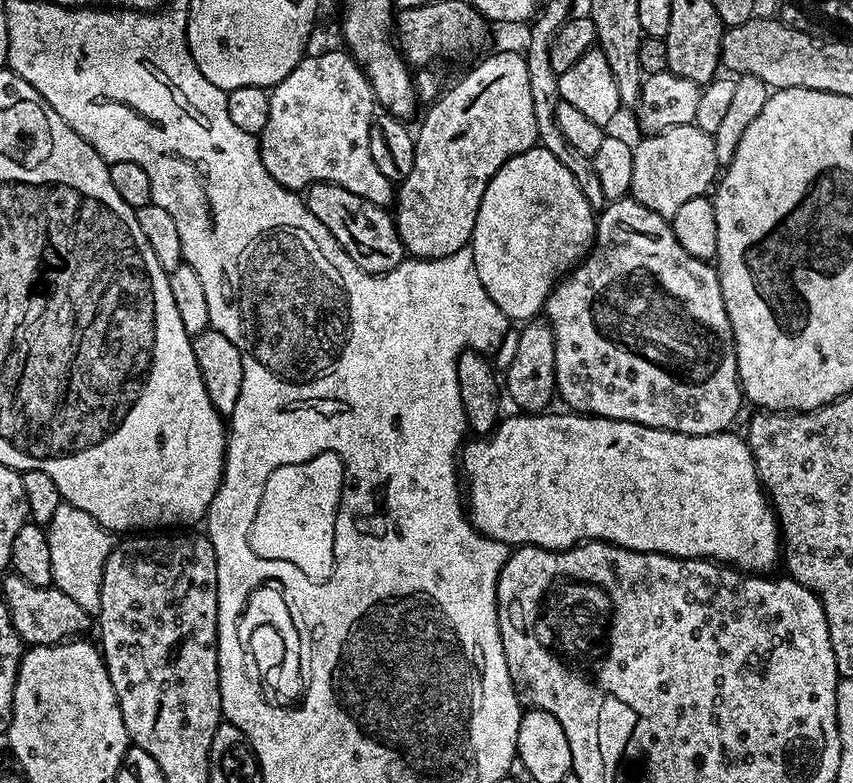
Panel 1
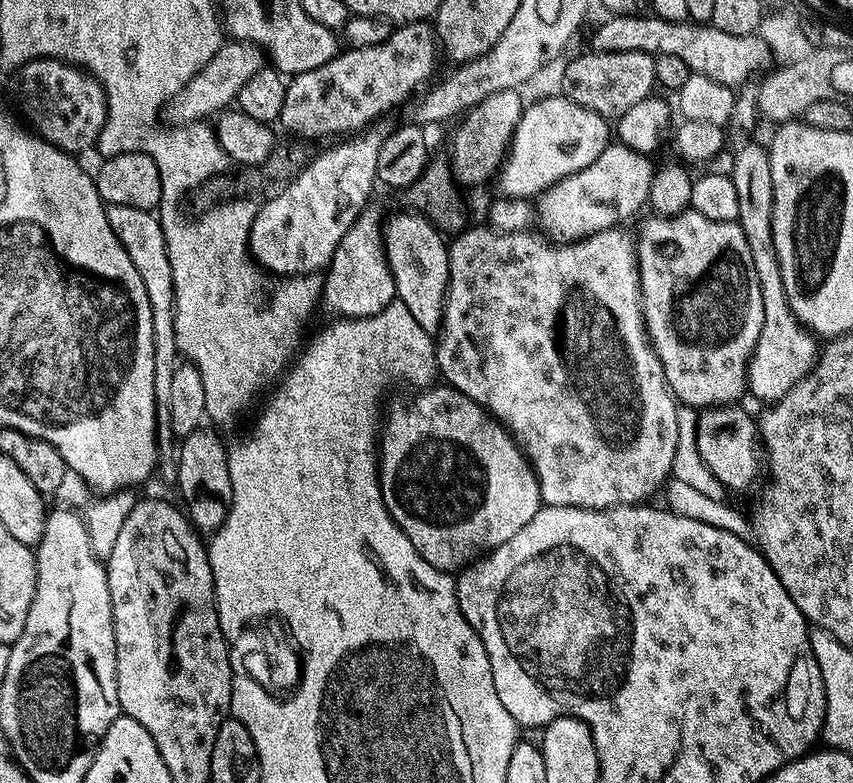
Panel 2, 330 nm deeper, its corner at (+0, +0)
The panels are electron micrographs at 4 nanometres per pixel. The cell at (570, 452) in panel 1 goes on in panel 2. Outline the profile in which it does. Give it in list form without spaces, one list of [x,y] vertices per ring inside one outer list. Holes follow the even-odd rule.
[[[436,387],[424,390],[408,405],[390,409],[388,416],[386,412],[378,440],[378,471],[382,502],[390,518],[394,518],[406,538],[410,538],[414,550],[418,550],[430,566],[452,574],[514,538],[514,534],[534,518],[542,501],[536,472],[511,432],[457,388]]]

